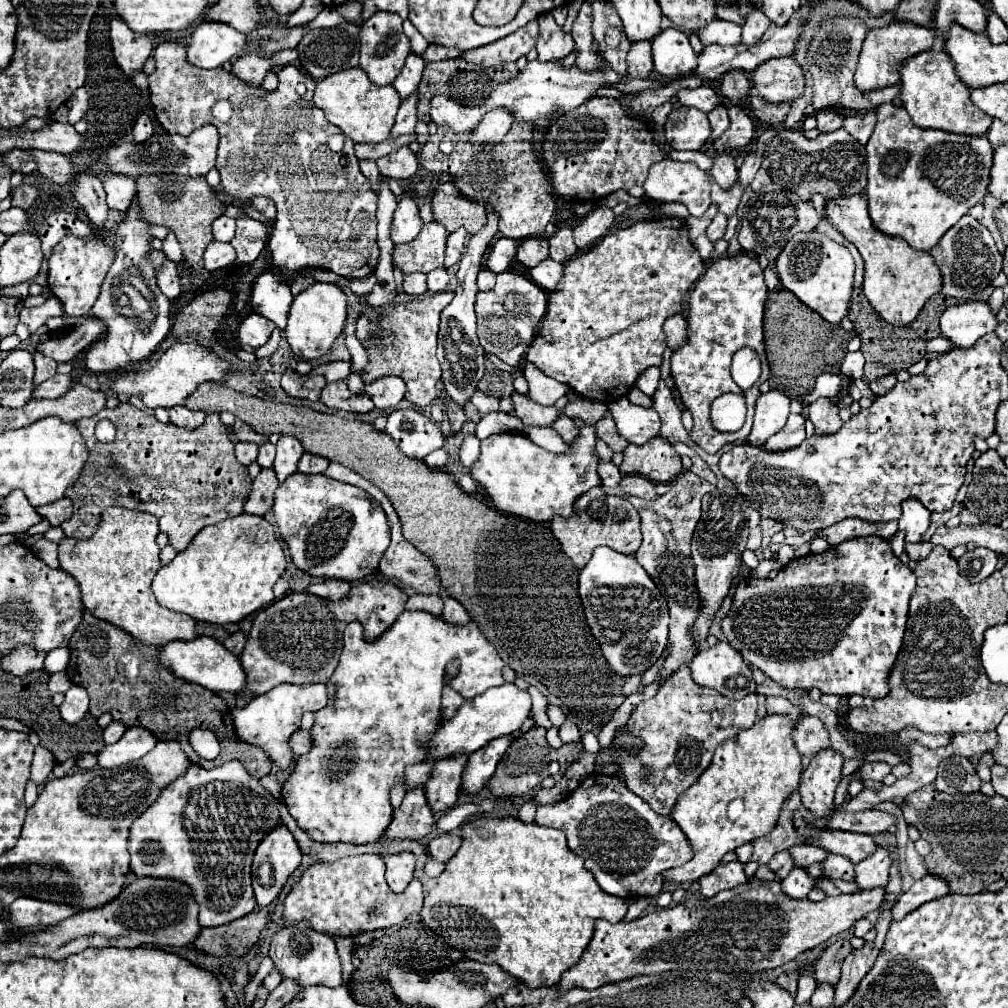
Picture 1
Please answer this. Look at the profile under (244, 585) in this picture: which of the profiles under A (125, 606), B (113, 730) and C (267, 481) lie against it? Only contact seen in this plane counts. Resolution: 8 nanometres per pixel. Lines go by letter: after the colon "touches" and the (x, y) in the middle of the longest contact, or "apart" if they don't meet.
A: touches (166, 606)
B: apart
C: touches (254, 514)

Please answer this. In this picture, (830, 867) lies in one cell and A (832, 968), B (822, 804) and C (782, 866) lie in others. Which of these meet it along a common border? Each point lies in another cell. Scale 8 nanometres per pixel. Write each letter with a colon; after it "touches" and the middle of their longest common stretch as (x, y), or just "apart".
A: apart
B: apart
C: apart

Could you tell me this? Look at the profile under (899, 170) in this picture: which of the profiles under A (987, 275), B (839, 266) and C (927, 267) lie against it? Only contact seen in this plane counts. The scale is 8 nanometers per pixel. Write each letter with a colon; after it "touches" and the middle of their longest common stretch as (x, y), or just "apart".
A: touches (947, 232)
B: apart
C: touches (889, 234)

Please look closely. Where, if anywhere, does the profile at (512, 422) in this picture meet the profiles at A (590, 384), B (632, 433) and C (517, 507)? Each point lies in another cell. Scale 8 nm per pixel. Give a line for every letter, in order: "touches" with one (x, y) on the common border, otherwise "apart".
A: apart
B: apart
C: touches (500, 433)

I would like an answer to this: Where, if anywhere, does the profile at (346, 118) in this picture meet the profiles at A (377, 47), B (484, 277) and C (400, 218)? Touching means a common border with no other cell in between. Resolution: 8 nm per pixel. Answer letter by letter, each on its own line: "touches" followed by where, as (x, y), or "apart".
A: touches (371, 80)
B: apart
C: apart

